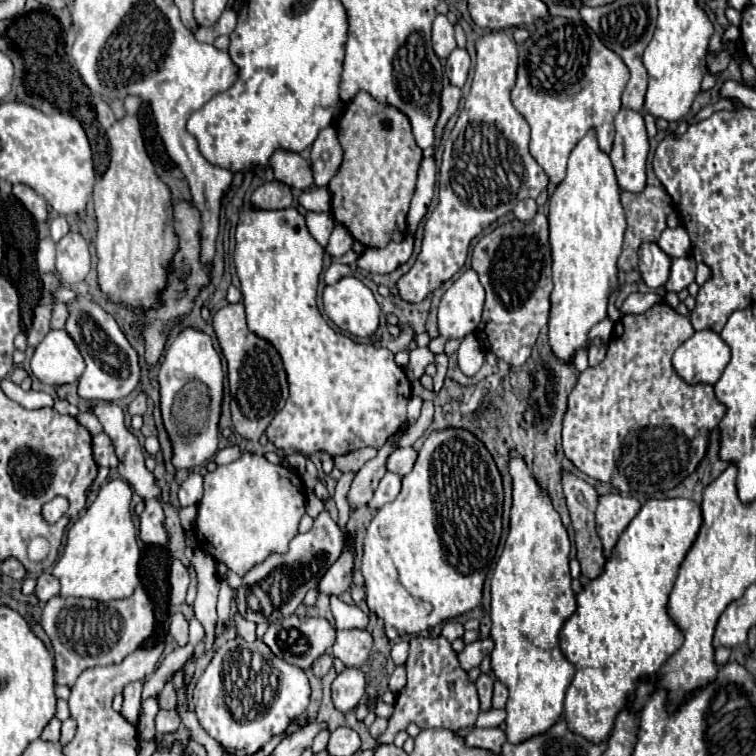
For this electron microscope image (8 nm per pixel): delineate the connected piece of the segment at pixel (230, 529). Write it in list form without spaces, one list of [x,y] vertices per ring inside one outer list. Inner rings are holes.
[[[241,453],[239,459],[235,459],[233,463],[229,465],[219,465],[213,473],[207,473],[205,475],[205,481],[203,481],[203,487],[205,487],[205,493],[203,493],[203,499],[199,501],[199,513],[197,513],[197,521],[195,521],[195,537],[197,537],[197,543],[199,543],[199,549],[205,553],[205,555],[211,555],[215,561],[219,563],[225,563],[231,571],[235,571],[237,575],[245,575],[249,569],[253,569],[255,565],[259,565],[261,561],[265,561],[269,555],[273,553],[287,553],[289,549],[289,541],[297,535],[297,525],[301,521],[301,517],[305,515],[305,487],[303,487],[303,481],[297,473],[293,473],[291,469],[283,467],[283,465],[273,465],[269,463],[263,455],[255,455],[255,453]]]

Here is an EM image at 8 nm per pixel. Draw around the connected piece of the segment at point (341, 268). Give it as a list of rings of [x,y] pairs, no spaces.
[[[333,263],[327,271],[325,271],[325,283],[327,285],[333,285],[333,283],[337,283],[341,277],[345,277],[345,275],[349,275],[351,273],[351,267],[347,267],[347,265],[341,265],[341,263]]]

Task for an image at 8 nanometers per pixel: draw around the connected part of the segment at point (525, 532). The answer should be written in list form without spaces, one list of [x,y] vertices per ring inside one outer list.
[[[515,453],[509,461],[509,473],[513,477],[511,529],[491,579],[491,639],[495,643],[491,651],[491,671],[509,689],[509,699],[505,705],[507,741],[523,743],[523,739],[531,739],[531,735],[541,735],[543,731],[551,729],[563,717],[565,691],[575,675],[575,667],[571,667],[559,649],[559,631],[575,613],[575,591],[571,589],[569,575],[569,535],[549,495],[531,477],[525,459]]]

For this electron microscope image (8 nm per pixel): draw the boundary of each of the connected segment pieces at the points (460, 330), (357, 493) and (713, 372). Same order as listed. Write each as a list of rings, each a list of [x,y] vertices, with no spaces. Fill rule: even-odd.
[[[467,269],[441,297],[439,303],[439,337],[429,341],[433,355],[443,351],[447,339],[461,339],[473,333],[481,323],[485,291],[479,283],[477,271]]]
[[[393,437],[379,449],[377,457],[367,461],[357,473],[355,473],[355,479],[351,483],[351,489],[347,493],[347,501],[349,501],[349,507],[351,511],[367,505],[371,501],[371,495],[377,487],[377,483],[381,481],[381,477],[385,475],[385,461],[389,457],[389,453],[393,451]]]
[[[695,331],[673,355],[675,373],[689,385],[715,385],[731,359],[727,343],[715,331]]]

